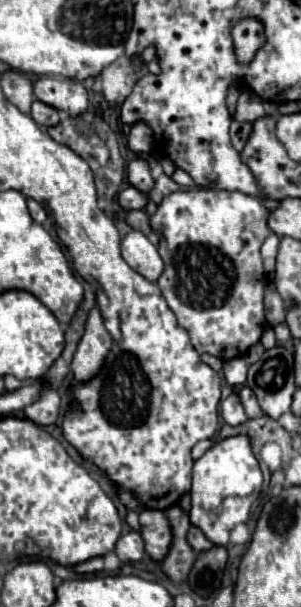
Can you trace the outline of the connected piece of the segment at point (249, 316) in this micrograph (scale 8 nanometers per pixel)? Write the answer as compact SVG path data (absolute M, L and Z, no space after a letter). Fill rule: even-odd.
M201 188L179 190L163 198L157 212L151 216L151 228L163 236L167 244L167 264L157 280L169 308L175 312L179 324L189 332L191 344L199 354L213 354L221 360L243 356L253 344L259 342L267 322L263 310L263 290L267 284L259 248L271 234L267 228L269 212L265 204L243 192Z

